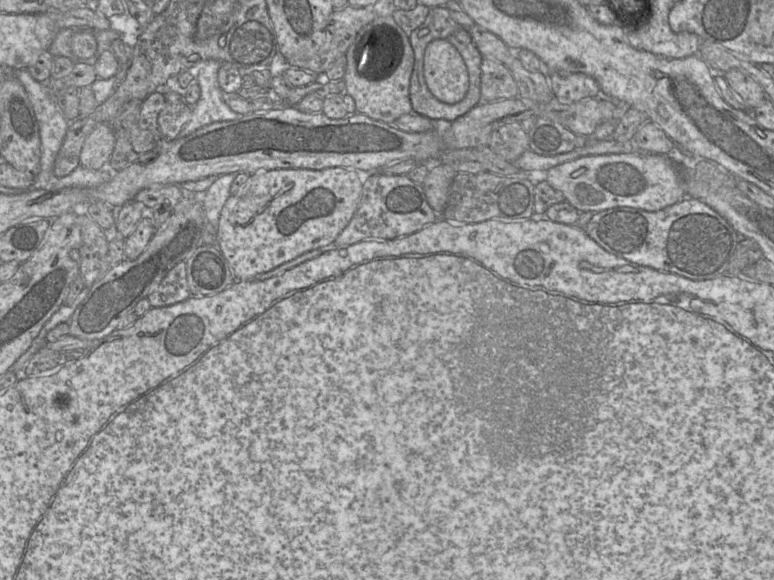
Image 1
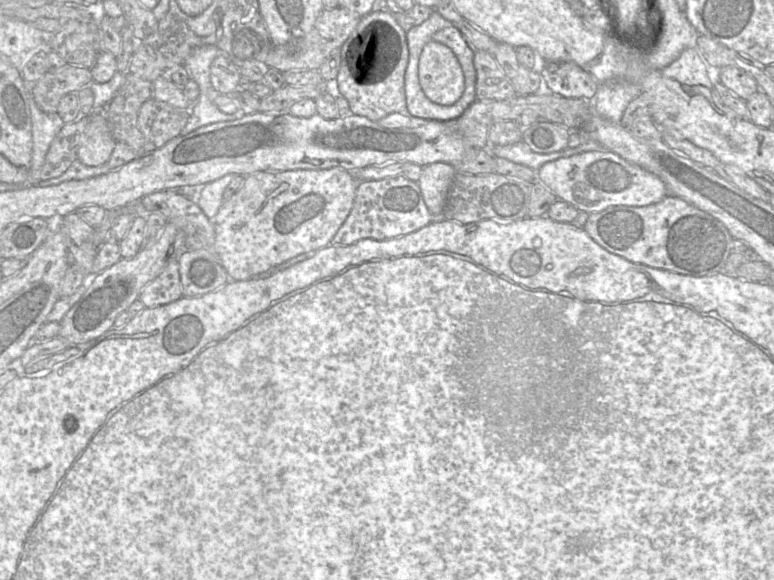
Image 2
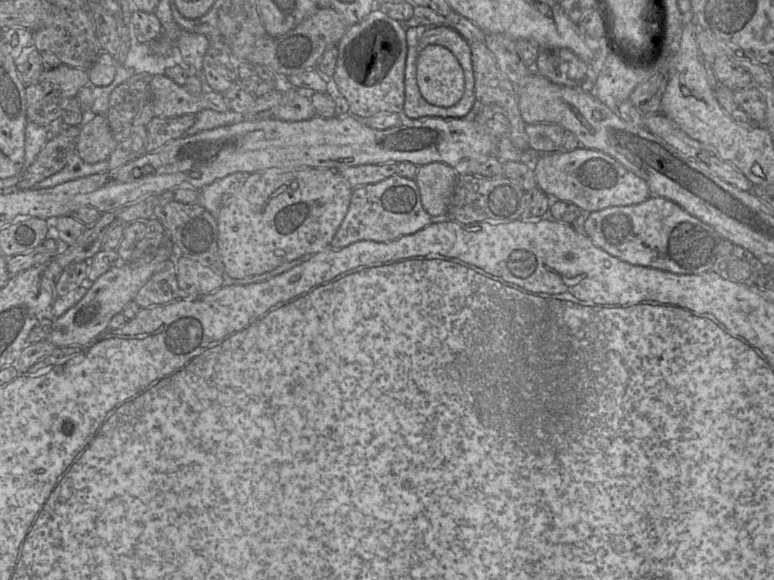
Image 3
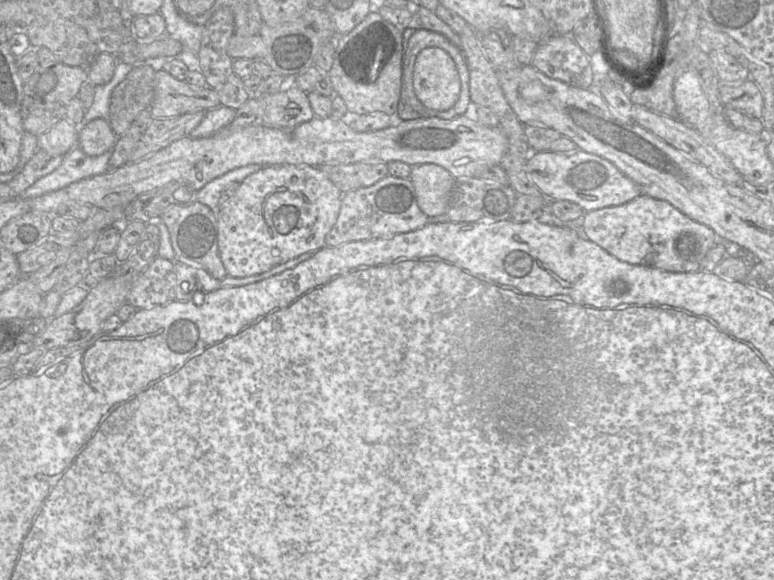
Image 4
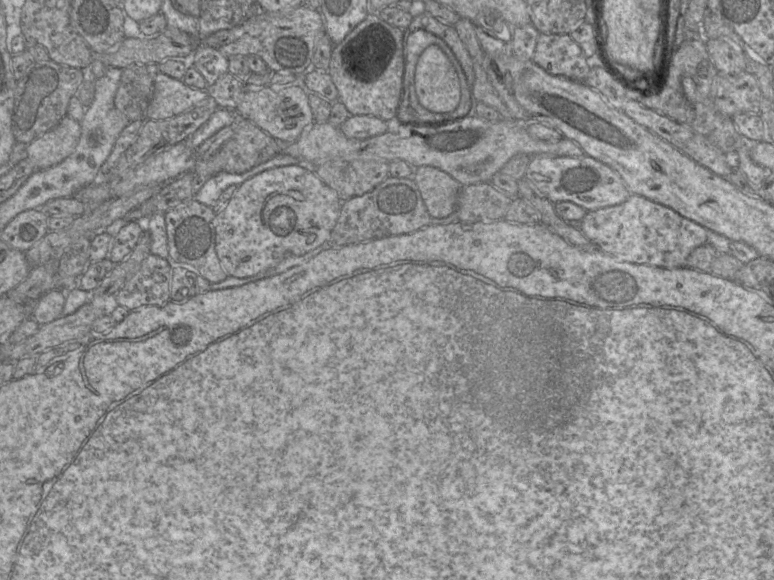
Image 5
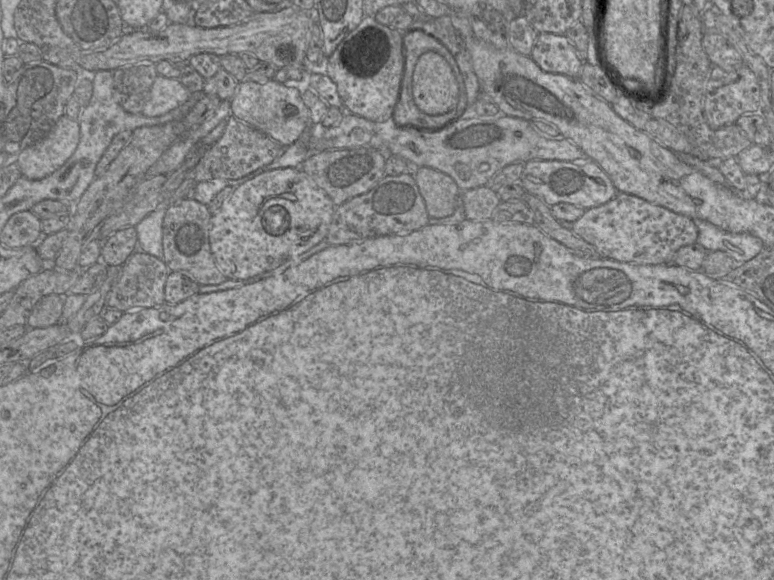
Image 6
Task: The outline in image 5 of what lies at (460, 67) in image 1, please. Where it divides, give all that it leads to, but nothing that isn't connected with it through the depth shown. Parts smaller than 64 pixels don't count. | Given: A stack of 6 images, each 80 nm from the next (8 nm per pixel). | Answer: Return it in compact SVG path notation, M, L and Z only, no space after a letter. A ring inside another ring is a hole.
M436 45L420 55L415 70L415 91L419 103L434 113L450 113L461 98L457 72L447 55Z

